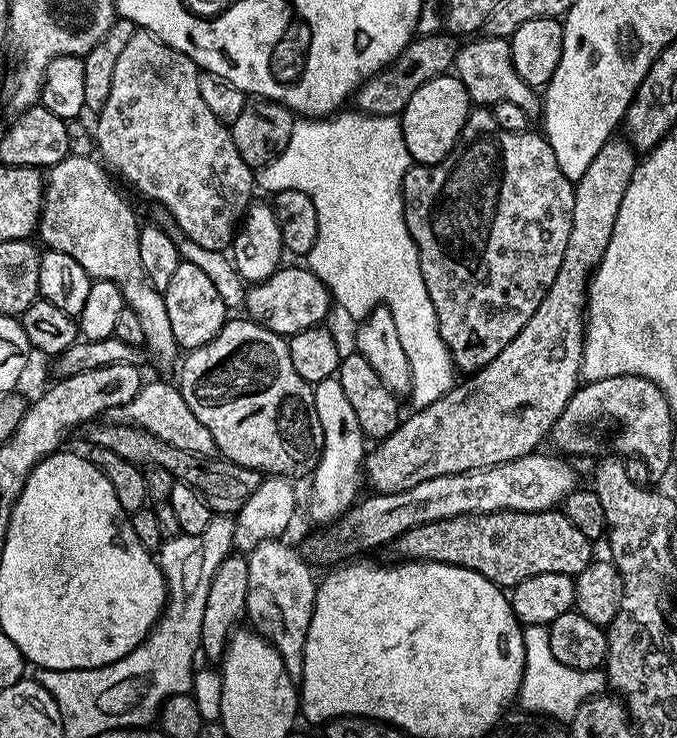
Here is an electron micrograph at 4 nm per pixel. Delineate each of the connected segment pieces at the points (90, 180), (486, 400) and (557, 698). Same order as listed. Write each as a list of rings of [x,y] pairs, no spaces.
[[[69,155],[47,169],[38,236],[44,239],[45,249],[70,254],[70,258],[74,258],[74,262],[78,262],[78,266],[82,266],[93,280],[114,282],[124,295],[125,305],[134,310],[142,322],[143,347],[152,351],[158,363],[168,364],[178,353],[170,314],[166,314],[163,295],[153,287],[142,270],[142,258],[138,255],[141,225],[136,224],[136,212],[108,181],[107,175],[105,165],[92,156]]]
[[[613,138],[604,143],[602,150],[598,150],[598,154],[594,154],[594,162],[590,162],[590,166],[586,169],[586,174],[582,174],[580,180],[575,181],[574,187],[574,210],[572,211],[572,225],[570,226],[570,238],[566,246],[566,254],[562,258],[562,266],[558,270],[558,274],[554,278],[554,282],[550,286],[550,290],[546,294],[546,298],[542,298],[542,302],[538,306],[538,310],[534,310],[534,314],[530,318],[530,322],[526,322],[526,326],[522,326],[522,330],[504,349],[498,354],[498,358],[491,360],[479,372],[473,372],[464,381],[457,383],[442,398],[438,398],[438,402],[434,402],[430,406],[413,411],[413,416],[405,415],[401,419],[398,430],[394,430],[394,434],[390,434],[385,440],[379,441],[375,445],[376,448],[367,453],[364,457],[364,466],[362,469],[363,479],[366,481],[373,493],[381,492],[382,494],[394,494],[398,490],[410,490],[410,486],[418,486],[418,482],[426,482],[426,478],[438,478],[442,474],[458,474],[459,472],[469,472],[470,470],[478,470],[479,468],[489,468],[495,464],[502,462],[510,462],[514,458],[522,458],[523,456],[533,455],[537,451],[536,448],[540,443],[545,443],[546,437],[551,433],[552,426],[556,419],[562,414],[562,410],[566,408],[566,402],[570,402],[570,398],[578,385],[581,383],[580,362],[584,358],[584,320],[586,322],[586,281],[591,277],[595,267],[600,263],[601,257],[614,230],[616,219],[618,218],[618,210],[622,198],[626,198],[626,186],[630,186],[632,175],[638,163],[637,153],[631,144],[624,138]]]
[[[529,624],[524,628],[524,677],[520,683],[518,704],[528,714],[537,717],[553,716],[556,720],[571,721],[573,714],[592,696],[601,695],[606,688],[603,671],[583,672],[570,666],[562,666],[554,654],[550,654],[548,629],[542,624]]]

